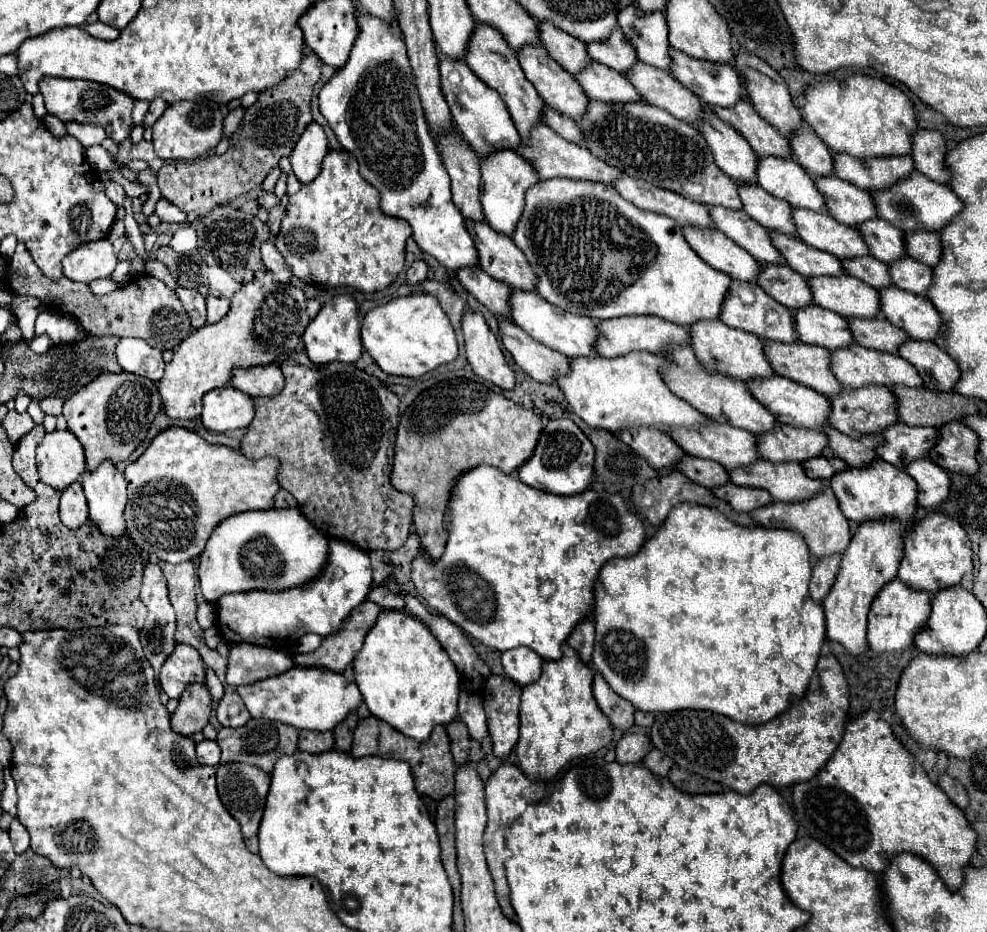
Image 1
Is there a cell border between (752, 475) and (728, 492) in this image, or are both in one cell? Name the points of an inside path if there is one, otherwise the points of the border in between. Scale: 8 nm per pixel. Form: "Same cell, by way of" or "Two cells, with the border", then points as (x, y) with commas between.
Two cells, with the border (730, 481), (733, 484), (736, 484), (737, 486), (748, 486), (767, 490), (767, 492), (771, 495), (772, 501)

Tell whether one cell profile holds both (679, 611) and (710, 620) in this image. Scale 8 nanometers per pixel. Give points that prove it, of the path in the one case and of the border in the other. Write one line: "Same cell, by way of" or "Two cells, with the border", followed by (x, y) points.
Same cell, by way of (676, 605)

